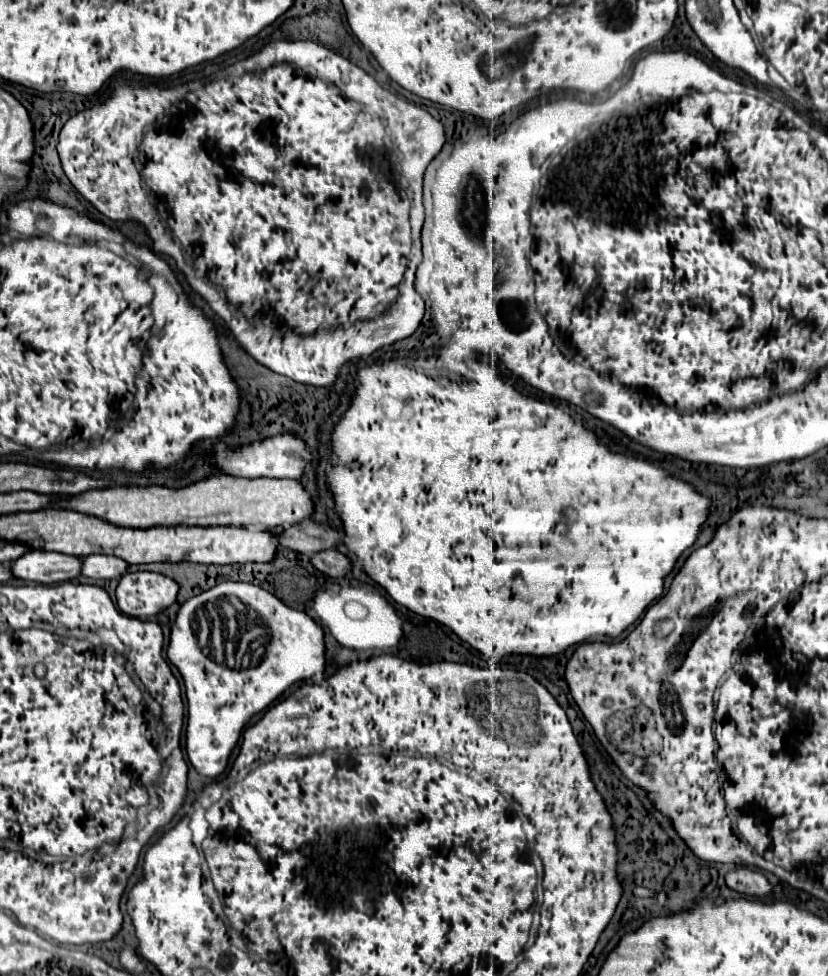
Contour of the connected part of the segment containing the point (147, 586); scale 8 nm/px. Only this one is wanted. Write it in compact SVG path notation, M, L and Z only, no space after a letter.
M134 572L120 578L116 598L124 614L146 618L172 606L176 602L178 590L178 582L164 574Z

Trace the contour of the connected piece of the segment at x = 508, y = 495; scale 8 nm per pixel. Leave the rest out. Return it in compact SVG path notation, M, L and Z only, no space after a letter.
M400 358L386 364L366 366L358 372L358 390L352 406L332 432L334 464L330 468L328 484L334 492L336 510L344 522L346 546L354 554L354 560L362 564L368 576L384 586L398 604L420 616L442 622L470 646L490 656L492 662L498 662L504 654L550 656L584 640L588 642L604 636L618 638L642 616L652 600L662 594L664 578L672 572L678 556L694 544L708 516L710 502L696 494L690 484L668 476L644 458L610 452L592 432L576 424L574 418L564 414L559 406L537 399L520 394L482 360L470 360L470 364L464 364L454 362L452 358Z

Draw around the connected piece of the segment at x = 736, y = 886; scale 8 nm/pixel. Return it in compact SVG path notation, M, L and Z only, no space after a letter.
M736 868L726 874L726 884L728 888L744 894L744 896L770 896L772 894L772 884L768 878L756 870L750 868Z

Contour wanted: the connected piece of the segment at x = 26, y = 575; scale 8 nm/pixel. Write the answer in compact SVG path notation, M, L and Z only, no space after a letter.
M32 550L20 556L10 566L16 578L40 582L40 584L68 582L68 580L76 580L82 574L80 556L56 554L46 550Z

